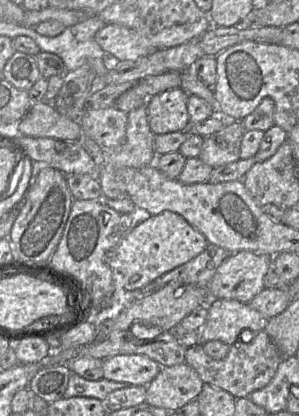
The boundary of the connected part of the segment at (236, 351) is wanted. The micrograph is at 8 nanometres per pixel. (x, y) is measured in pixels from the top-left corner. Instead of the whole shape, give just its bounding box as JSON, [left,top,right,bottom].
[185,330,283,398]

